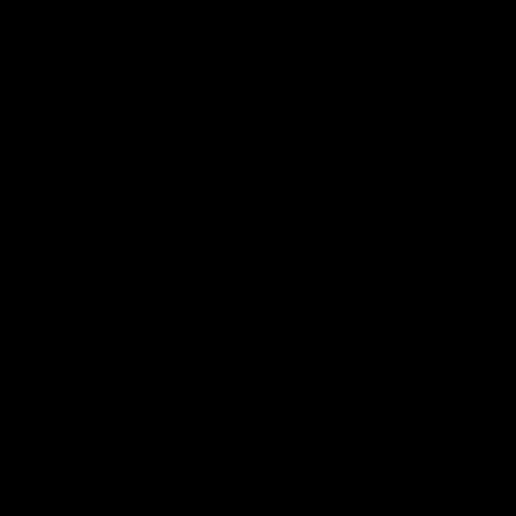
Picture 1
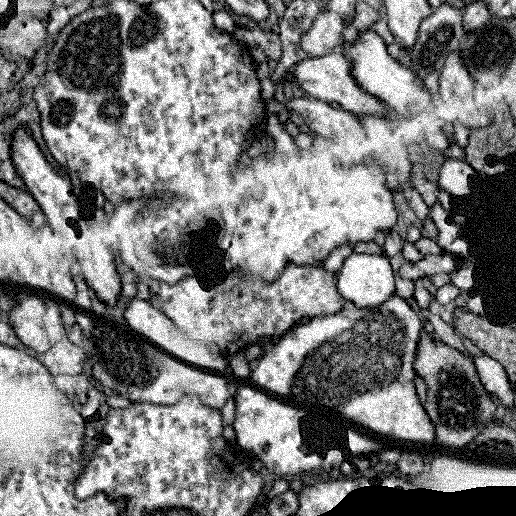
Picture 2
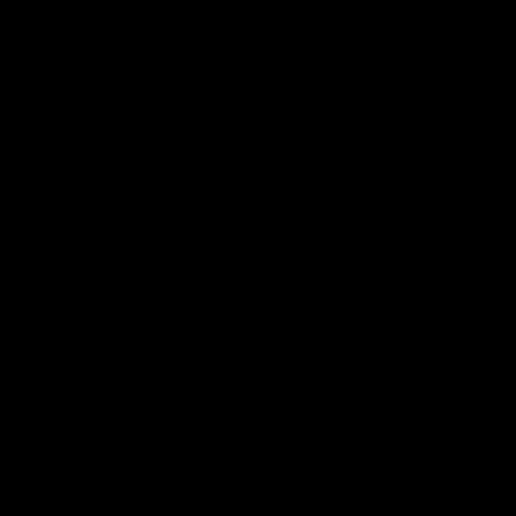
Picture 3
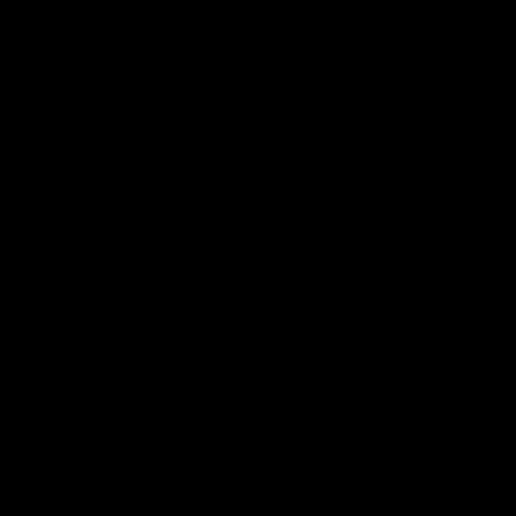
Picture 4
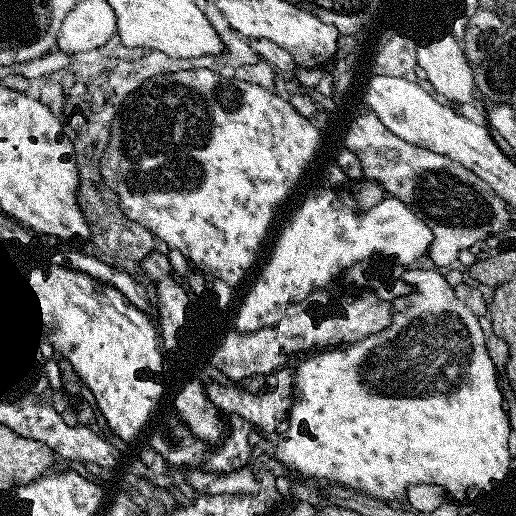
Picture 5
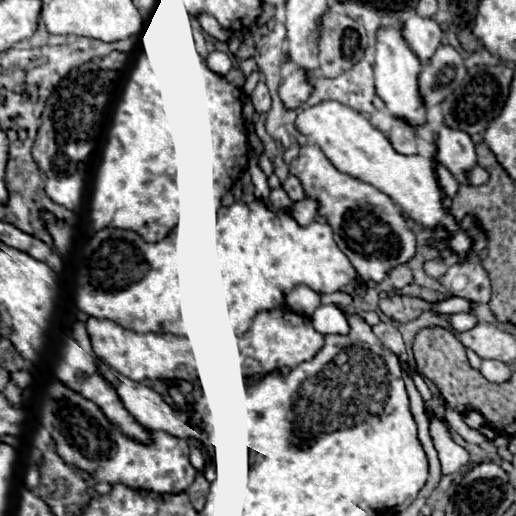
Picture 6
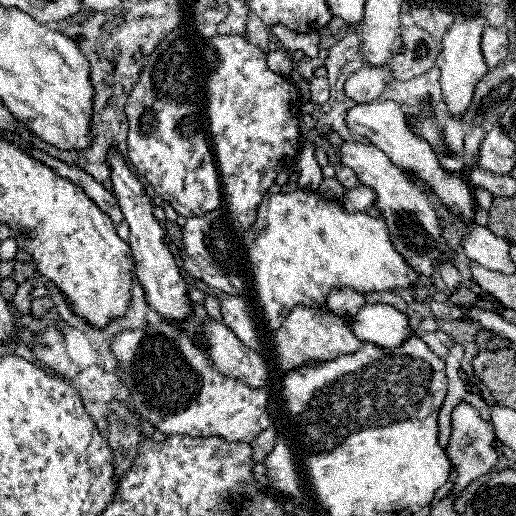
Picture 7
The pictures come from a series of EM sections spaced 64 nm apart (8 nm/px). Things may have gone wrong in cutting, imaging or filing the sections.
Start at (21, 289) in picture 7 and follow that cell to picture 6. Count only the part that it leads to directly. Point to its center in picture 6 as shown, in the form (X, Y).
(13, 394)

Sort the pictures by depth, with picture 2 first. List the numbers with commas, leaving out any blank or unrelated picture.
2, 7, 6, 5

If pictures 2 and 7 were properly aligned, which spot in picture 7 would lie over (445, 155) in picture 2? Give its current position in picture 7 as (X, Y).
(463, 217)

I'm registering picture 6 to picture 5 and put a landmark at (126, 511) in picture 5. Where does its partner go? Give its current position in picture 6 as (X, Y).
(41, 513)

